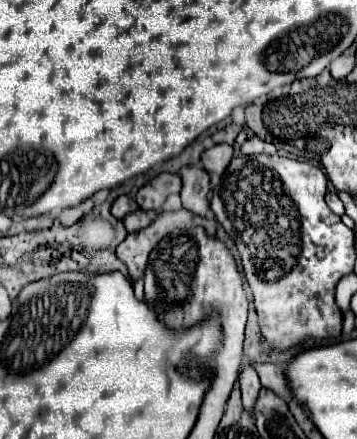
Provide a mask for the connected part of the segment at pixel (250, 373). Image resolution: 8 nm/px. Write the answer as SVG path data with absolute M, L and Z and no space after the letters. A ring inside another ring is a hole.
M246 366L240 372L240 386L242 386L242 404L244 404L244 410L248 410L248 414L254 418L254 404L256 404L256 398L260 394L260 388L262 388L254 368Z

